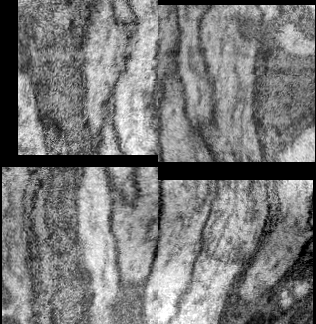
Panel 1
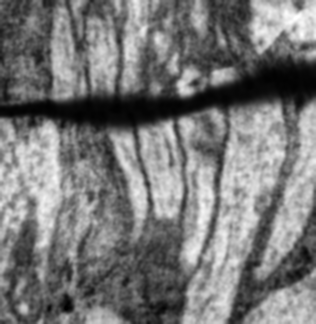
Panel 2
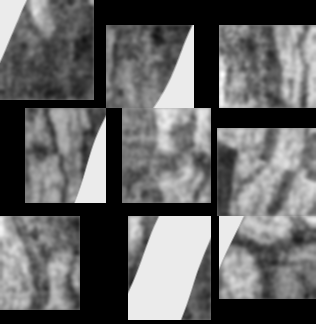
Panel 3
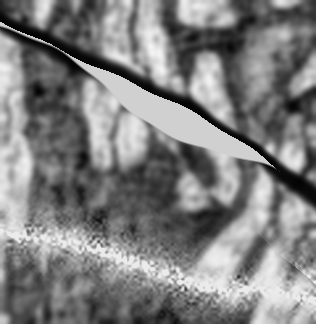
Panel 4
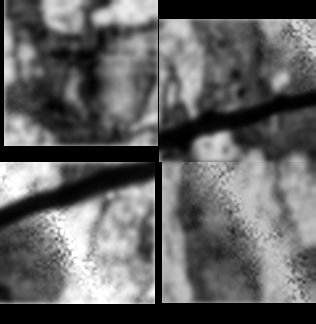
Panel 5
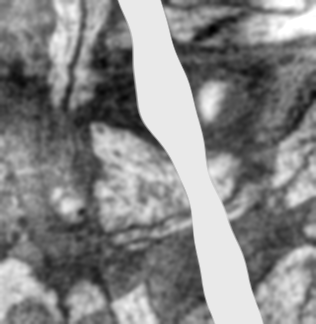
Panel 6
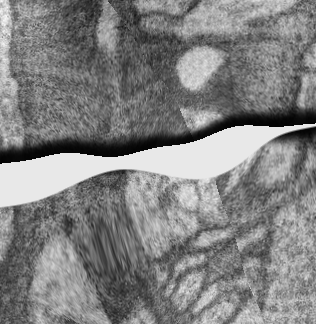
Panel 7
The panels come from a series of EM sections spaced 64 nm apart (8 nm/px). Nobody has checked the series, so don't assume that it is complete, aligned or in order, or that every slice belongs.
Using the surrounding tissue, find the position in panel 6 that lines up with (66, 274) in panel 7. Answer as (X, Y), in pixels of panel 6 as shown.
(10, 268)

